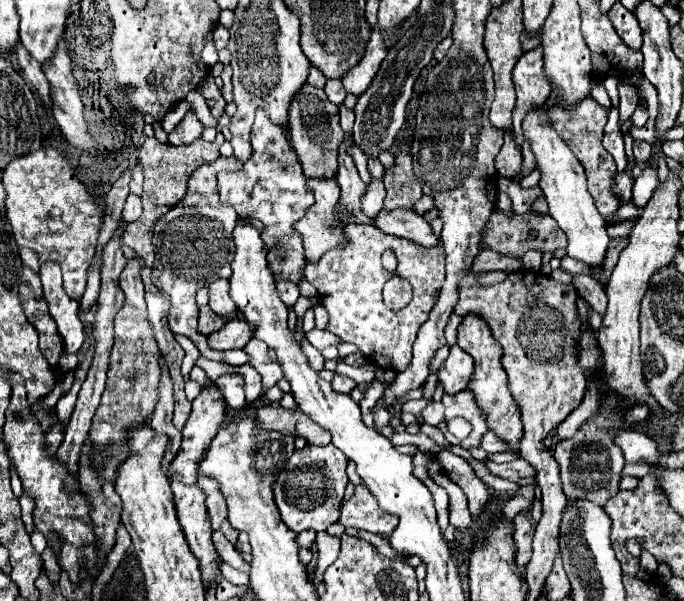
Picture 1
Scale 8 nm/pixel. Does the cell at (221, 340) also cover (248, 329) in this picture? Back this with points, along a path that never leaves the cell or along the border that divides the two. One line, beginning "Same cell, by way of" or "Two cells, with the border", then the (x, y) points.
Same cell, by way of (235, 333)

